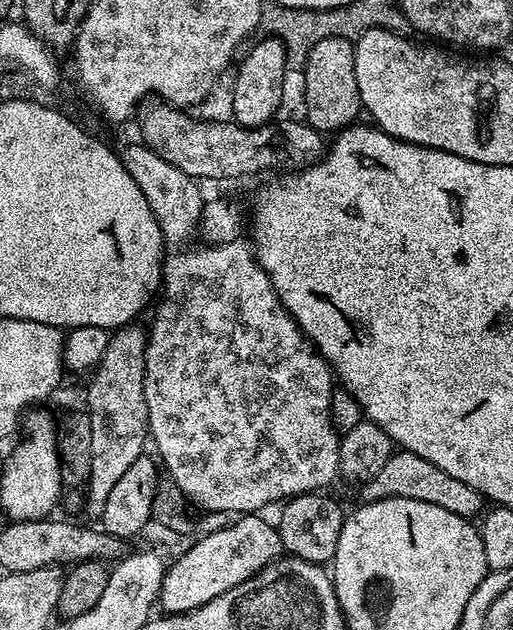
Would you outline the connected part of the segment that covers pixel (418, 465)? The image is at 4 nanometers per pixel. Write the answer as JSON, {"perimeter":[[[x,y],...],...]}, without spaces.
{"perimeter":[[[403,450],[393,451],[392,457],[365,484],[359,485],[360,500],[381,500],[382,498],[414,498],[418,502],[430,502],[430,506],[442,506],[442,510],[450,510],[450,514],[458,514],[464,520],[475,521],[485,511],[484,495],[474,486],[466,486],[466,482],[458,482],[446,470],[438,470],[434,462],[426,462],[426,458],[418,458],[418,454]]]}

